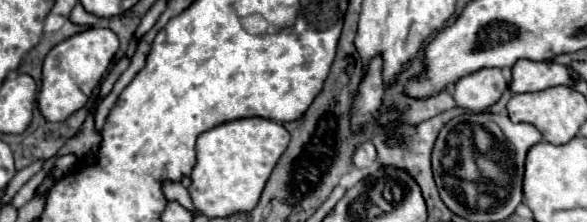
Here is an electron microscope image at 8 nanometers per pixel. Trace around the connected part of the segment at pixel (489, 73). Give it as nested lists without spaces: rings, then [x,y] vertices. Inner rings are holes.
[[[495,67],[481,69],[455,83],[453,99],[457,107],[481,113],[491,105],[495,105],[505,89],[507,89],[507,81],[501,69],[495,69]]]

